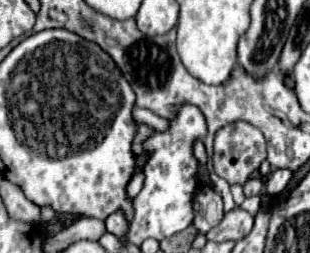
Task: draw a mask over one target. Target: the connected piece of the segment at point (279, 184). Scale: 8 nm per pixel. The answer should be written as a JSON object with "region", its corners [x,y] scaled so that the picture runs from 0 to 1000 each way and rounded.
{"region":[[[900,668],[900,676],[881,676],[868,700],[861,700],[861,763],[868,771],[900,771],[926,723],[939,708],[939,676],[926,668]]]}

